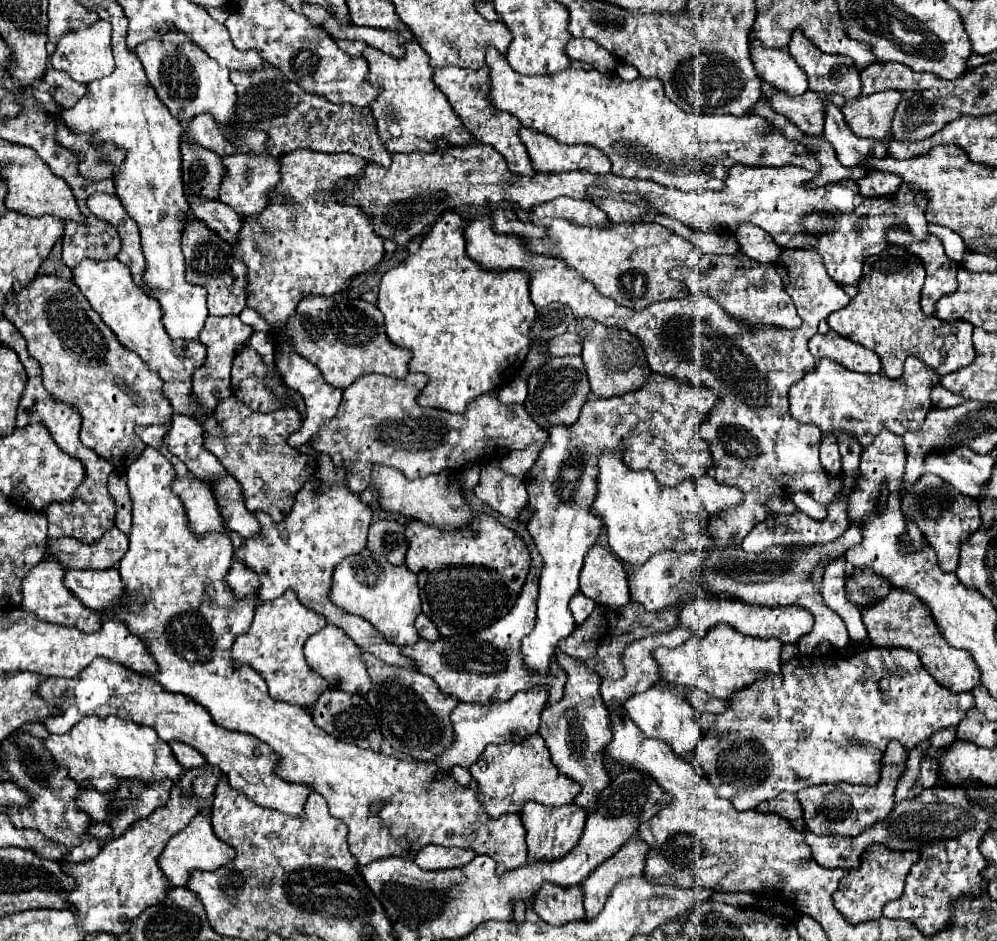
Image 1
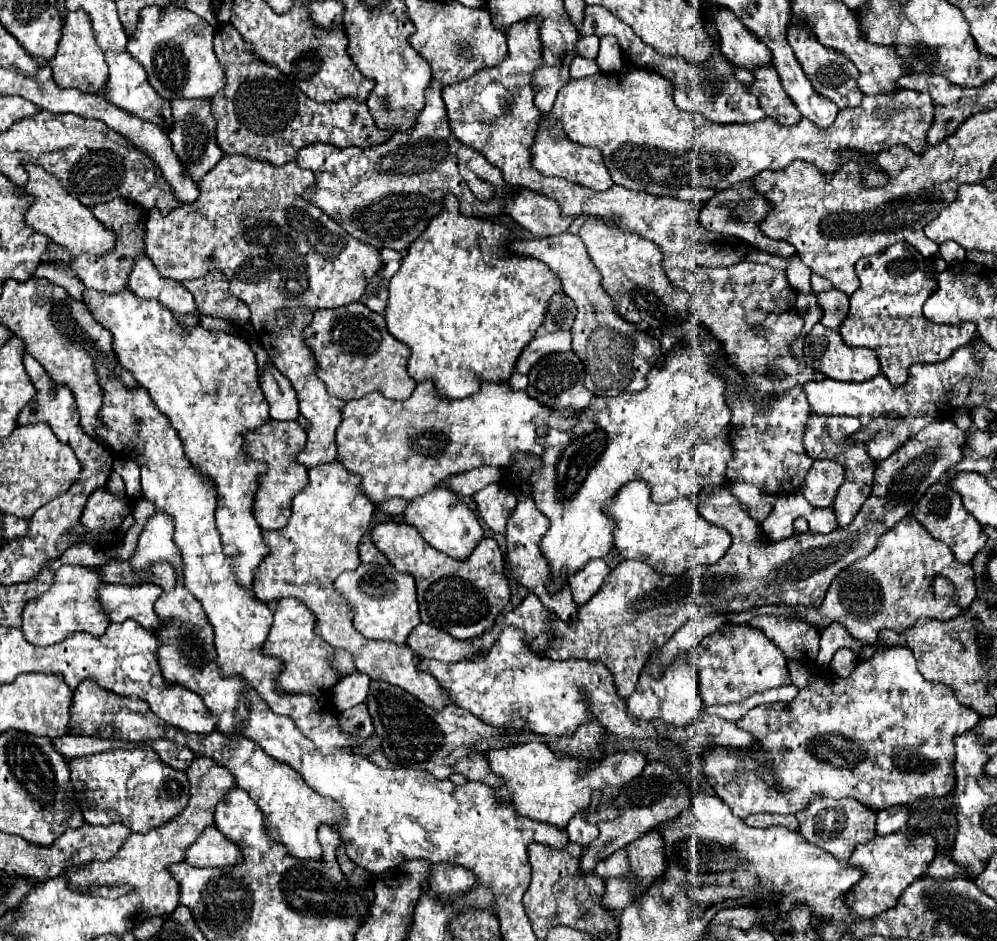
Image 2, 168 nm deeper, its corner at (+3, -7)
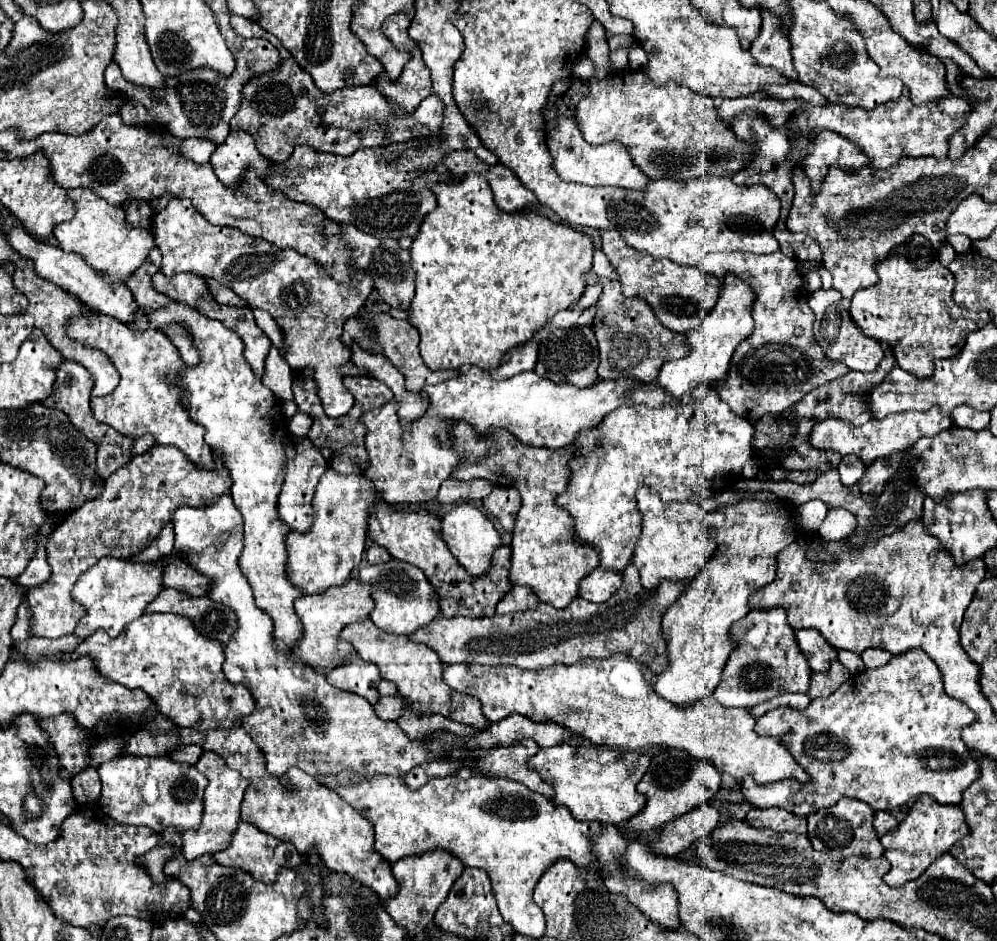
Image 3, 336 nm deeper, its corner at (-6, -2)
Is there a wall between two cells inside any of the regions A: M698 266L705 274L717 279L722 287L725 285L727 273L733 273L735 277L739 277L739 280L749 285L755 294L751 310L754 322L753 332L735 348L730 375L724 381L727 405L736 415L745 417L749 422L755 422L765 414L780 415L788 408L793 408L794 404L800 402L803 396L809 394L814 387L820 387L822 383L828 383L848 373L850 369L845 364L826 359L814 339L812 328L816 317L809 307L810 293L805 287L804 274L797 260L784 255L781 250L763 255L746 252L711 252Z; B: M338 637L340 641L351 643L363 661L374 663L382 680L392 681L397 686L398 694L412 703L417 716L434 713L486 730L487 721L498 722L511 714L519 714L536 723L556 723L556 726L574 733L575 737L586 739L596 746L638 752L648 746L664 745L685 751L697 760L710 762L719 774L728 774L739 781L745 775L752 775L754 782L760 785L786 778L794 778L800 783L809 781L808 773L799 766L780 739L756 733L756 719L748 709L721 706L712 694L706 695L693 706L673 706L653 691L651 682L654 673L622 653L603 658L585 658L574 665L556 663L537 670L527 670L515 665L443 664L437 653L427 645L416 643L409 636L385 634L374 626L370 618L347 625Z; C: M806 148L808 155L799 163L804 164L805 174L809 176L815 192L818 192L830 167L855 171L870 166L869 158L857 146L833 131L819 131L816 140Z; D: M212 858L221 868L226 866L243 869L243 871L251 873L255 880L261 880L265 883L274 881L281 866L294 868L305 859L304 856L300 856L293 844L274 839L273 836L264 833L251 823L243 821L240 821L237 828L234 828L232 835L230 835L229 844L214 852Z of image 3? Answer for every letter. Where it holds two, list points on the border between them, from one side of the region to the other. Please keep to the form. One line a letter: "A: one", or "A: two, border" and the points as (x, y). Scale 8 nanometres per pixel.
A: one
B: two, border (444, 664), (442, 678), (451, 687), (474, 696), (479, 701), (481, 712), (487, 720)
C: one
D: one

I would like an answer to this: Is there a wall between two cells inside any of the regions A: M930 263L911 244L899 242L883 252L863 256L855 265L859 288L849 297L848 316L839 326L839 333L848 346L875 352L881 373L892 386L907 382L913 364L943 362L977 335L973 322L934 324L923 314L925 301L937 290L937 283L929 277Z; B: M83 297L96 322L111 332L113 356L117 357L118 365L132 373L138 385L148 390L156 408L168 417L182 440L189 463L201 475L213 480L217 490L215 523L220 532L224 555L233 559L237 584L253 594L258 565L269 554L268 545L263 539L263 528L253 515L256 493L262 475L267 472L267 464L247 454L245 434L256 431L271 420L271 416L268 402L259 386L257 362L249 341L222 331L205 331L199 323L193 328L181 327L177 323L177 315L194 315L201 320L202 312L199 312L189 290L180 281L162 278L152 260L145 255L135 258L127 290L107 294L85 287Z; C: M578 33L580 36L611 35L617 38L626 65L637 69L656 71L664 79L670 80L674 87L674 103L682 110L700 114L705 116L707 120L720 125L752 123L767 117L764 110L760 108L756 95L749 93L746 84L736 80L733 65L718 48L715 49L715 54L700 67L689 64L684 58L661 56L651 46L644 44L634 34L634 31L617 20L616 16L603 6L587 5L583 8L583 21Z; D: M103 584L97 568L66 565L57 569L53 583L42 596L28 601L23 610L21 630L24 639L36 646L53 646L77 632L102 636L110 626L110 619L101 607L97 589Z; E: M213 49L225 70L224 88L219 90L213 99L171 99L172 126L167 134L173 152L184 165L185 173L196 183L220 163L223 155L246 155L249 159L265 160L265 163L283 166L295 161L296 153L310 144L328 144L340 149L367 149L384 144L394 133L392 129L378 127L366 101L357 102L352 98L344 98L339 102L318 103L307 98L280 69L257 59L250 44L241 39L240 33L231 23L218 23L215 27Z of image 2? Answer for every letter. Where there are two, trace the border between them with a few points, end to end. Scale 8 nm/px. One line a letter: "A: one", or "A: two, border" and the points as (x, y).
A: one
B: two, border (127, 289), (140, 298), (157, 299), (176, 315)
C: one
D: one
E: two, border (213, 99), (212, 114), (216, 124), (215, 140), (223, 154)

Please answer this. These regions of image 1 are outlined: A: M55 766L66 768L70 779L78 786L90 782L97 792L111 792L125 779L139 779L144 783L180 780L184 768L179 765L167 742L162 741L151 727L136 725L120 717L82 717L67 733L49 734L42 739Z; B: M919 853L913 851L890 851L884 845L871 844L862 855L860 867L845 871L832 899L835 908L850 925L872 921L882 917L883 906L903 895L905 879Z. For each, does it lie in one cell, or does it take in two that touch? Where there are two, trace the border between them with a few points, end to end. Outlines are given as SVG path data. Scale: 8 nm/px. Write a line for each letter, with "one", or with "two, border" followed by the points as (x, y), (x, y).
A: one
B: one

